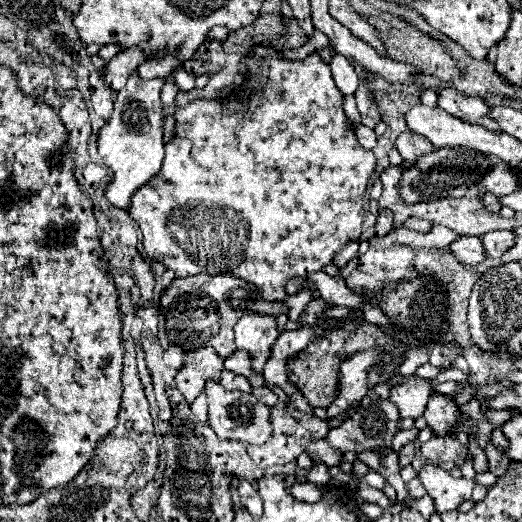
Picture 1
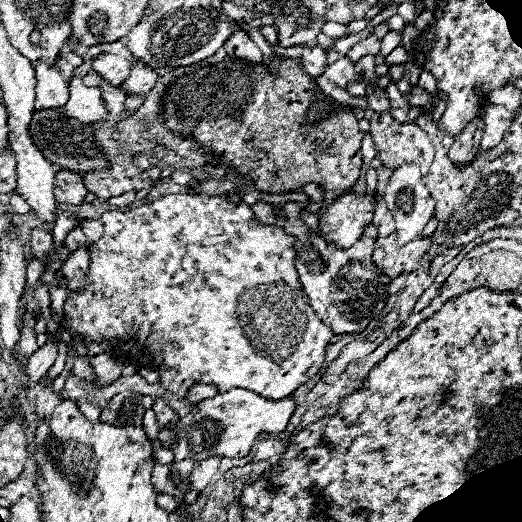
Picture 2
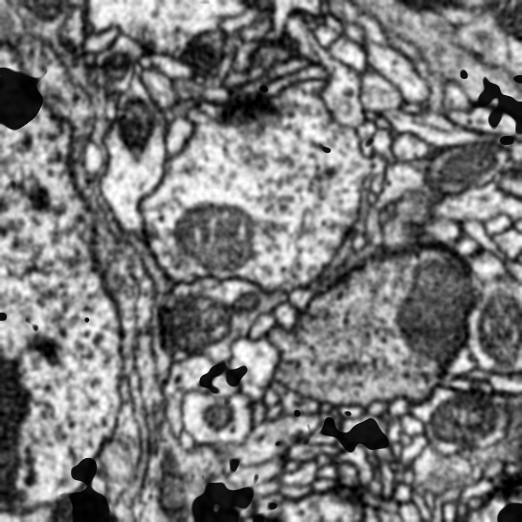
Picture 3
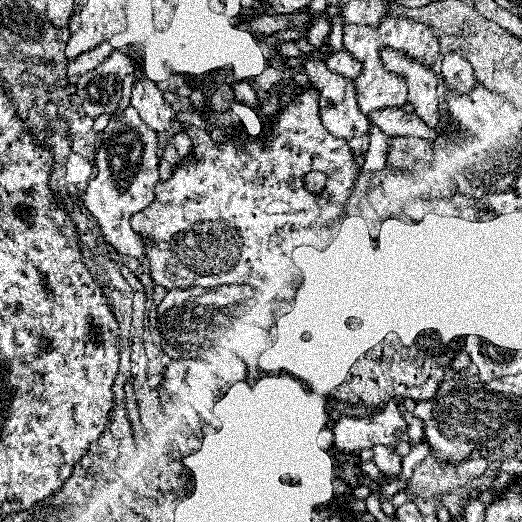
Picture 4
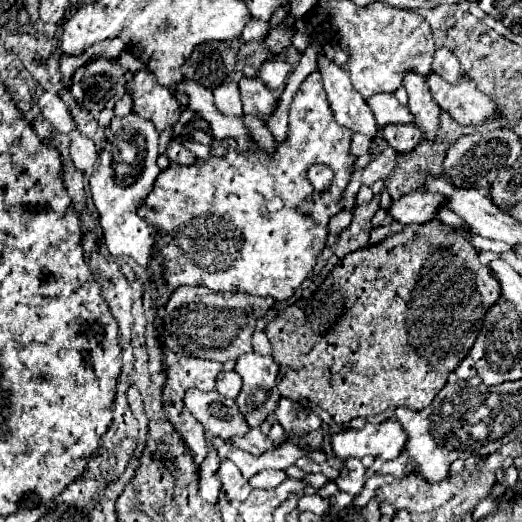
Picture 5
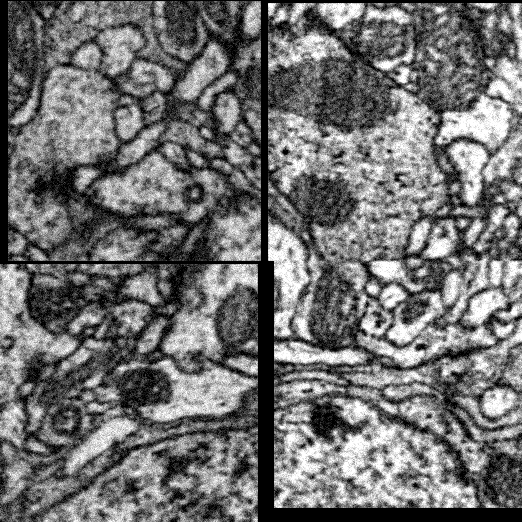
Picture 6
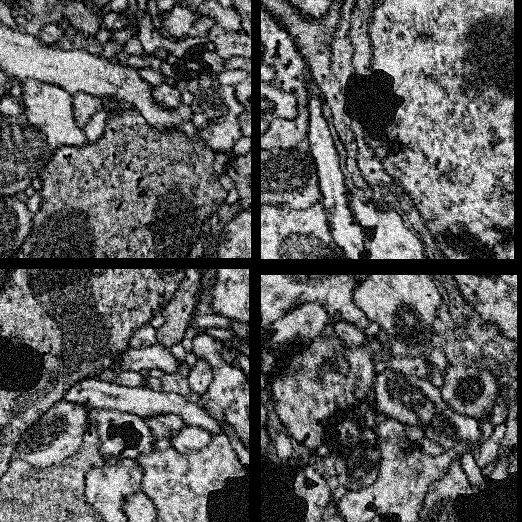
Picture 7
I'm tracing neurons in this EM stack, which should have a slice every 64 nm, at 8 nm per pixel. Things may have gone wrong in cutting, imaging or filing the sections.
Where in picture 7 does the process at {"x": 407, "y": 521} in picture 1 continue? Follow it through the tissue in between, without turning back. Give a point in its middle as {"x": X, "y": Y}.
{"x": 51, "y": 33}

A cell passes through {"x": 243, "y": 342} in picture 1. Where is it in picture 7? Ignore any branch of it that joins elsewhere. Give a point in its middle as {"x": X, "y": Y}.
{"x": 214, "y": 110}

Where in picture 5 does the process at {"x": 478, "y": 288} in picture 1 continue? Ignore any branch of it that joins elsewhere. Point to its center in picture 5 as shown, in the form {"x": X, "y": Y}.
{"x": 505, "y": 352}

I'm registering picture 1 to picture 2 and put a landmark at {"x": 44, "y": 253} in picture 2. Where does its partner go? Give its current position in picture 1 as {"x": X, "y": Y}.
{"x": 374, "y": 87}

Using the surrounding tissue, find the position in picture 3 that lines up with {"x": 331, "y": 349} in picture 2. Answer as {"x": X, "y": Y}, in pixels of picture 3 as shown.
{"x": 164, "y": 274}

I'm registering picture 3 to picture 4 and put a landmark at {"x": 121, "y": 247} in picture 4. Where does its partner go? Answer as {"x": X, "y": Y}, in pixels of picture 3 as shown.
{"x": 129, "y": 241}

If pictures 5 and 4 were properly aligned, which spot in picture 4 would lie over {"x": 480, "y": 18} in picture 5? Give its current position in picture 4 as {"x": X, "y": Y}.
{"x": 492, "y": 11}

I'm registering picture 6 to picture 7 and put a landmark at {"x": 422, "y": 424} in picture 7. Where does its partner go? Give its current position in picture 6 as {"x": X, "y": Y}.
{"x": 56, "y": 377}

